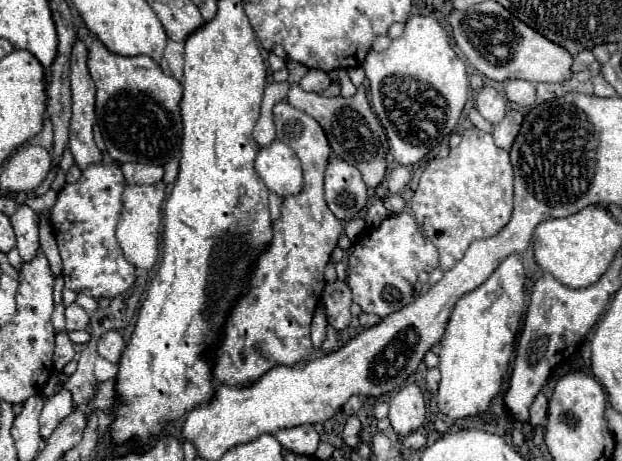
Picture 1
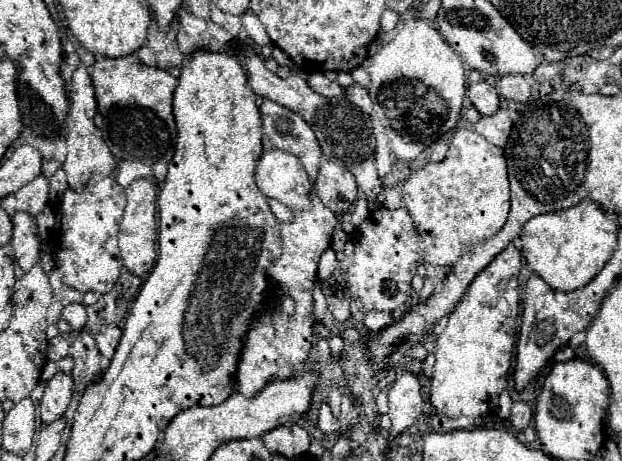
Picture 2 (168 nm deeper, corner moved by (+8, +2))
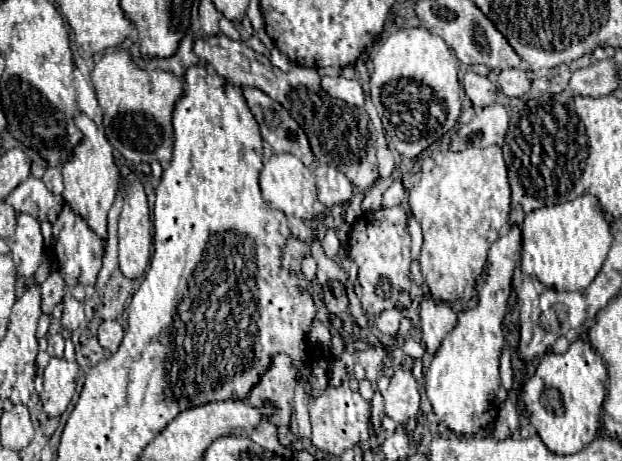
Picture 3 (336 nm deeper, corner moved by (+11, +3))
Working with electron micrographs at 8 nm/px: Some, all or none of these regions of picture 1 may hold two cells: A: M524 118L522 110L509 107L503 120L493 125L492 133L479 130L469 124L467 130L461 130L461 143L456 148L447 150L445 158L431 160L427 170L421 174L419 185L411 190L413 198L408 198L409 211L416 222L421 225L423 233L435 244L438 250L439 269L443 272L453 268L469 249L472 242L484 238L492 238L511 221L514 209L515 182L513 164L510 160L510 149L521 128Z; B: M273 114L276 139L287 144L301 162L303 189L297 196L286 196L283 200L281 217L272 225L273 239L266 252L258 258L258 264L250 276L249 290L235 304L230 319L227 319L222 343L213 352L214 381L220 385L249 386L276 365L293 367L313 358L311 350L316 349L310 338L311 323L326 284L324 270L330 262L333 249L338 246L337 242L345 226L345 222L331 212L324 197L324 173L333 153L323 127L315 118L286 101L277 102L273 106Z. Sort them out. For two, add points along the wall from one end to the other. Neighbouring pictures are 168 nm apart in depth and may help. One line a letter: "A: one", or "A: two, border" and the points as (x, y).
A: two, border (492, 133), (494, 142), (509, 151)
B: one

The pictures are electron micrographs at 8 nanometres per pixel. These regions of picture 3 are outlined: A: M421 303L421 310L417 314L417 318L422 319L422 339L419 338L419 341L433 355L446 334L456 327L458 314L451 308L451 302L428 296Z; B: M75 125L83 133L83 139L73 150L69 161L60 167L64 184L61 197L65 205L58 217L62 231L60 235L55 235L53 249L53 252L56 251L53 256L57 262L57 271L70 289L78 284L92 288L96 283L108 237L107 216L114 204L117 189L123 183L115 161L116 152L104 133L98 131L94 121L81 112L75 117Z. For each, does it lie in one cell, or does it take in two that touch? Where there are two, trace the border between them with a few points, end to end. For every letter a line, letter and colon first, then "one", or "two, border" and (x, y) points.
A: one
B: two, border (65, 204), (98, 236), (105, 240)

